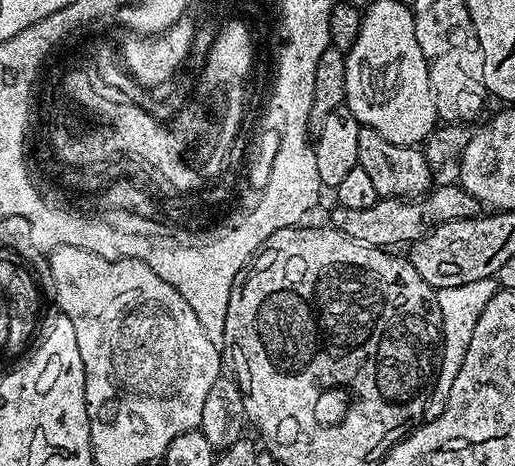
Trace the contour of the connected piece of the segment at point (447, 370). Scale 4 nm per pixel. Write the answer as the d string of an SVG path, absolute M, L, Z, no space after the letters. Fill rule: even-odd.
M493 277L482 278L481 281L469 282L466 285L452 286L449 289L437 291L436 301L438 302L438 310L440 311L440 317L442 318L442 326L440 327L442 347L438 353L436 382L432 385L428 404L424 408L424 414L428 420L438 418L442 414L442 410L450 398L450 386L454 386L454 378L458 378L458 370L462 366L462 358L466 358L466 346L470 346L470 338L474 334L474 326L478 326L478 318L482 314L486 302L490 302L490 298L494 298L496 291L498 291L498 285Z

